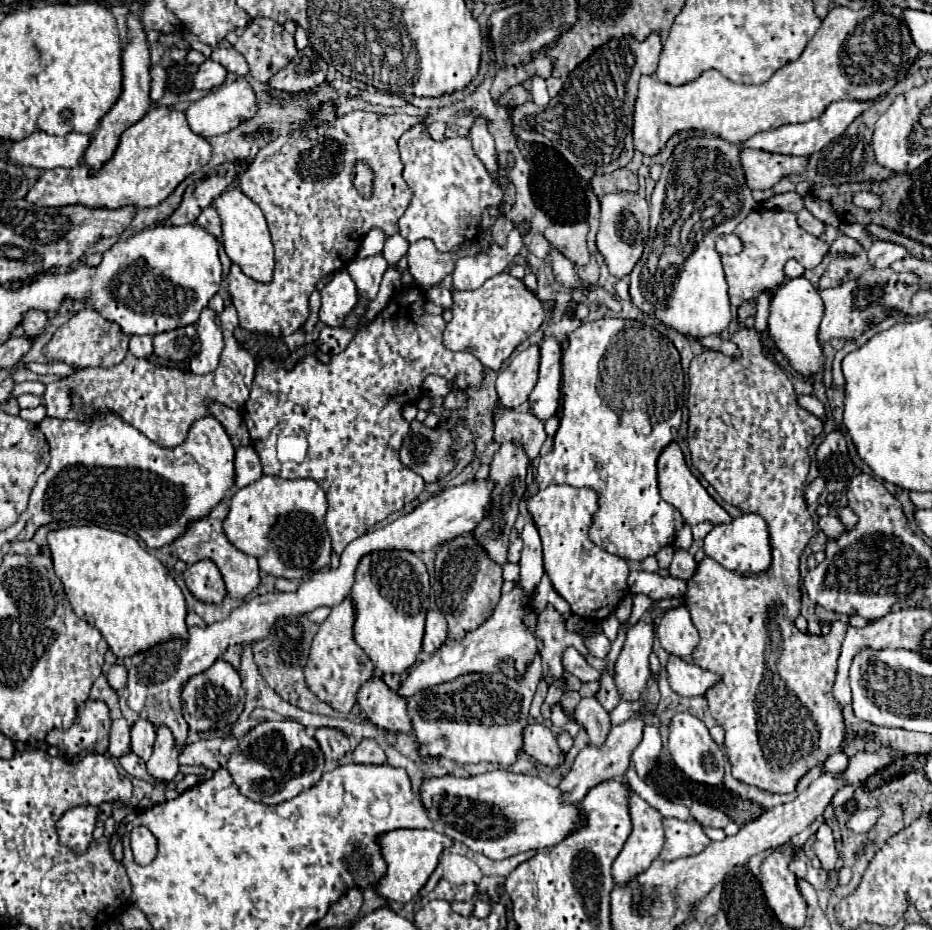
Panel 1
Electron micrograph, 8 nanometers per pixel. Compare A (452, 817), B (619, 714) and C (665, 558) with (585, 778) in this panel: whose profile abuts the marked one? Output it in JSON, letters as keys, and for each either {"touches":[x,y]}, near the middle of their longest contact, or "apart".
{"A":{"touches":[564,797]},"B":{"touches":[620,723]},"C":"apart"}

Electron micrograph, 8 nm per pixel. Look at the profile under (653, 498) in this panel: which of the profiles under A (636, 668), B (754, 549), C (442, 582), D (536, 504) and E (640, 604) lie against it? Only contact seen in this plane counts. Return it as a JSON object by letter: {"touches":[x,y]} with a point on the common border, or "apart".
{"A":"apart","B":"apart","C":"apart","D":{"touches":[593,515]},"E":"apart"}

